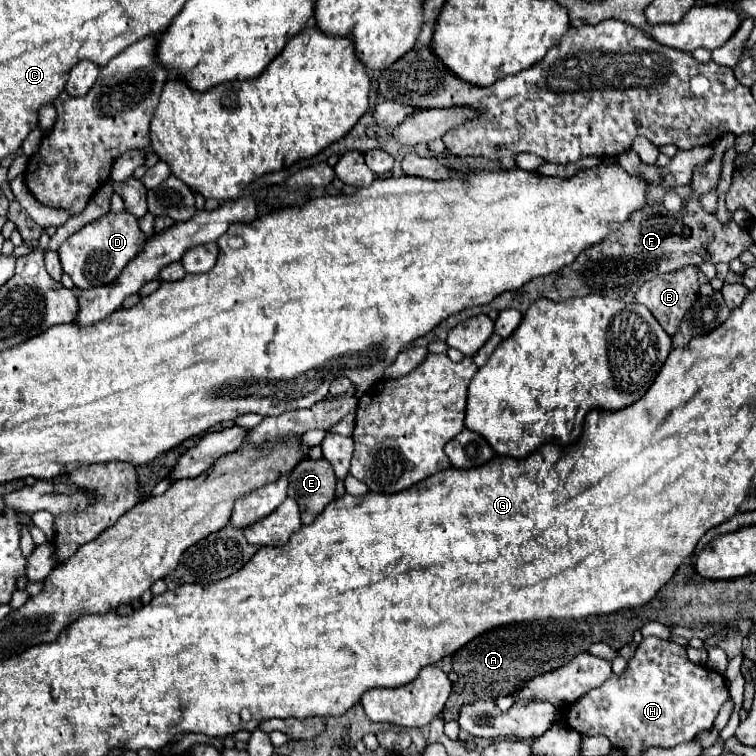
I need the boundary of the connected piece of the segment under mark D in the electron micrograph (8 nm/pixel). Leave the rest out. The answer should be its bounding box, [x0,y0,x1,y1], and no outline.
[59,213,147,289]

